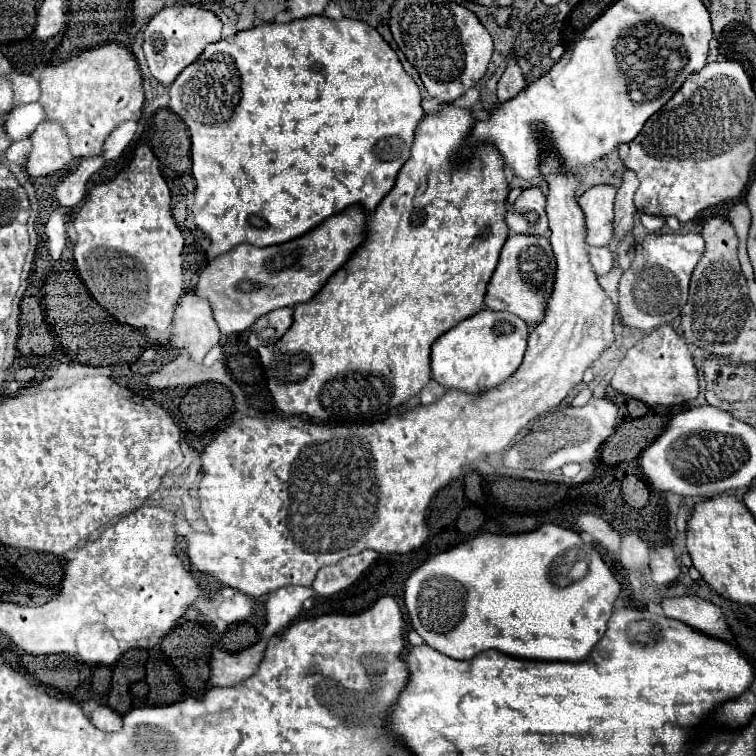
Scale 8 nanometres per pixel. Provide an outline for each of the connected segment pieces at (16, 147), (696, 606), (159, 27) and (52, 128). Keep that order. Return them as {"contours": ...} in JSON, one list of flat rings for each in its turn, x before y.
{"contours":[[[27,139,27,141,13,143,13,145,11,145,11,147,5,151,5,155,7,155,7,159,9,159,9,161,23,165,23,163,27,161,27,155,29,155,29,151,31,151,31,141]],[[691,595,691,597,665,599,661,603,661,607,663,607,665,617,677,619,711,637,727,637,727,641,733,643,733,633,727,625,727,619,725,619,721,607,713,605,711,601]],[[167,7,167,9,161,9,147,23,147,29,143,35,145,35,143,51,145,51,149,71,161,85,171,85,177,79,177,75,189,63,193,63,209,43,217,43,223,39,219,17,213,11,205,11,199,7]],[[43,121,31,135,33,151,29,155,27,173,31,177,43,177,63,169,73,157,69,151,69,139,61,125]]]}

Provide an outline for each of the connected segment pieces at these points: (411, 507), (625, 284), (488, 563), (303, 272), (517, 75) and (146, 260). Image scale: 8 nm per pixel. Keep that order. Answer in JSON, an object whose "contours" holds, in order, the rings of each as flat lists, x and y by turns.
{"contours":[[[541,139,541,145,543,145,543,163,539,165,541,167,541,175,545,177,547,185,549,185,549,193,547,193,547,217,549,217,549,231,551,231,551,247,553,247,553,253,555,253,555,259,557,259,557,273,555,273,555,283,553,283,553,291,551,291,551,297,547,301,547,315,545,319,529,333,529,345,527,345,527,351,525,351,525,359,523,363,519,365,519,371,515,371,515,375,511,375,511,379,507,379,507,383,503,383,503,387,495,387,495,391,487,391,487,395,467,395,465,391,455,391,455,389,449,389,439,401,431,403,431,405,419,405,417,409,411,409,411,411,405,411,405,413,386,413,375,418,375,422,367,422,363,424,349,425,343,427,343,425,335,424,320,424,316,423,311,419,305,419,302,416,291,416,289,418,277,417,271,419,259,419,259,417,243,417,241,421,235,421,231,423,231,427,223,429,217,433,217,437,205,447,203,451,203,479,201,479,201,487,199,487,199,499,201,499,201,513,207,521,207,527,211,529,209,533,191,533,185,537,187,541,187,551,189,551,189,559,191,563,203,571,203,573,209,573,213,577,217,577,223,585,227,587,233,587,249,597,261,597,261,595,267,595,271,591,277,591,285,585,311,585,313,579,315,579,315,573,325,567,325,565,335,565,337,561,341,561,343,557,349,557,349,555,355,555,355,553,361,553,365,549,373,549,381,555,387,555,387,553,411,553,415,549,419,549,425,539,429,537,429,529,427,529,427,523,425,523,425,515,427,515,427,507,433,499,433,495,445,487,449,481,457,479,463,471,465,465,473,463,475,459,479,457,485,457,485,455,491,455,491,453,503,453,513,437,529,423,533,421,535,417,543,415,545,411,557,407,583,379,583,373,593,367,593,363,601,357,601,353,611,347,613,339,615,339,615,333,613,333,613,319,615,319,615,309,613,309,613,303,611,299,603,293,603,289,599,287,597,283,597,275,589,263,589,255,587,255,587,243,585,243,585,235,587,235,587,227,585,227,585,215,583,215,583,209,579,207,577,203,577,187,579,187,579,179,573,175,573,173,567,173,563,171,563,163,559,159,559,155,555,155,553,147,549,145,547,139]],[[649,233,635,245,635,259,631,267,623,273,619,283,619,311,623,323,631,329,653,331,665,323,671,323,681,315,687,303,687,289,691,273,701,259,705,249,703,237,697,233]],[[543,525,541,529,537,531,531,531,531,533,523,533,523,535,479,535,467,543,461,543,449,551,443,551,439,555,433,555,431,559,427,559,421,567,417,567,405,581,405,587,403,587,403,601,405,601,405,607,407,607,407,613,409,613,409,621,411,621,411,627,425,639,425,643,429,647,433,647,435,651,451,657,451,659,473,659,475,655,483,653,483,651,489,651,489,649,495,649,495,651,501,651,501,653,507,653,509,657,519,657,519,659,529,659,529,661,583,661,589,657,591,649,599,643,599,639,603,637,605,629,607,629,607,621,613,613,613,605,621,593,621,585,619,581,615,579,615,575,611,573,611,569,603,563,601,555,589,545,589,569,585,575,579,575,575,581,571,583,565,583,565,585,555,585,551,583,549,579,549,565,551,561,555,561,555,557,571,551,573,547,579,547,583,543,577,543,577,545,571,545,567,549,563,549,565,545,559,545,559,527,557,525]],[[349,207,347,211,325,219,299,239,273,247,239,245,229,253,215,257,199,273,195,293,211,303,221,335,241,333,273,309,295,307,297,303,309,301,363,239,365,213,359,207]],[[511,59,509,67,505,69,503,77,501,77,499,83,497,83,497,101,499,101,499,103,505,103,505,101,513,99,513,97,515,97,519,91,523,91,523,89,525,89,525,79,523,79,523,75,521,75,521,69,519,69,517,61]],[[139,145,130,163,113,181,97,185,87,195,75,221,75,257,61,271,79,273,87,291,117,321,131,327,165,331,173,321,175,303,183,293,185,239,171,215,171,192,151,147]]]}

